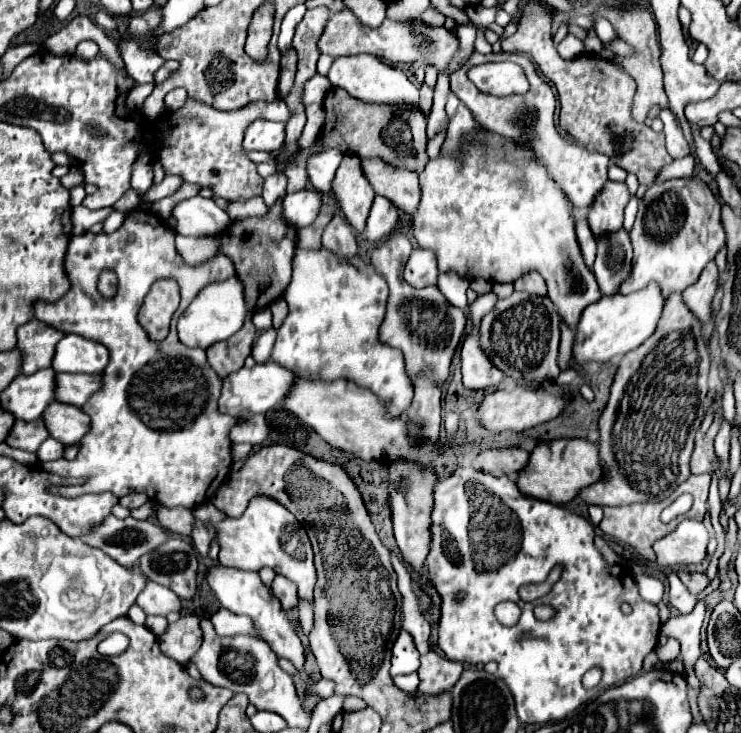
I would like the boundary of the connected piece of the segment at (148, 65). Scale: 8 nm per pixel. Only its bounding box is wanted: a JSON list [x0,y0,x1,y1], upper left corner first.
[117,41,163,83]

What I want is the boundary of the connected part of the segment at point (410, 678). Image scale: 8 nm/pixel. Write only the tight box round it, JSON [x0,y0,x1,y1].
[393,673,419,691]

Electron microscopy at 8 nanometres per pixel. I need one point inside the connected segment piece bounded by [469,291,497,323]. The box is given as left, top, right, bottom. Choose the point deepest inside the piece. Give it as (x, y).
(484, 304)

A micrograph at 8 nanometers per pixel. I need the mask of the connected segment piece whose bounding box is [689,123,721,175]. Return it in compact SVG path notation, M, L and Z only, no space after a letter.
M689 123L691 127L691 133L693 133L693 143L695 143L695 155L699 157L701 165L711 173L711 175L717 175L721 171L721 165L711 149L711 143L707 143L703 137L701 137L701 127L697 127L695 123Z

